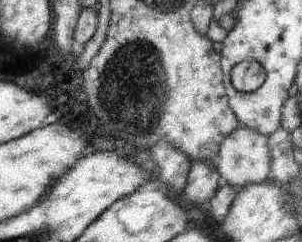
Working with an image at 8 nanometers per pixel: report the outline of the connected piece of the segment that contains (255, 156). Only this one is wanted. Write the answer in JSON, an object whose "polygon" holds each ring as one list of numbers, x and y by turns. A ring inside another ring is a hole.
{"polygon":[[241,124,234,131,230,131,230,135,226,135,226,139,220,145,217,160,214,163,222,182,228,183,239,191,250,183,262,183,269,179,271,160,268,138,266,135,259,135,258,131,250,131,248,127]]}

